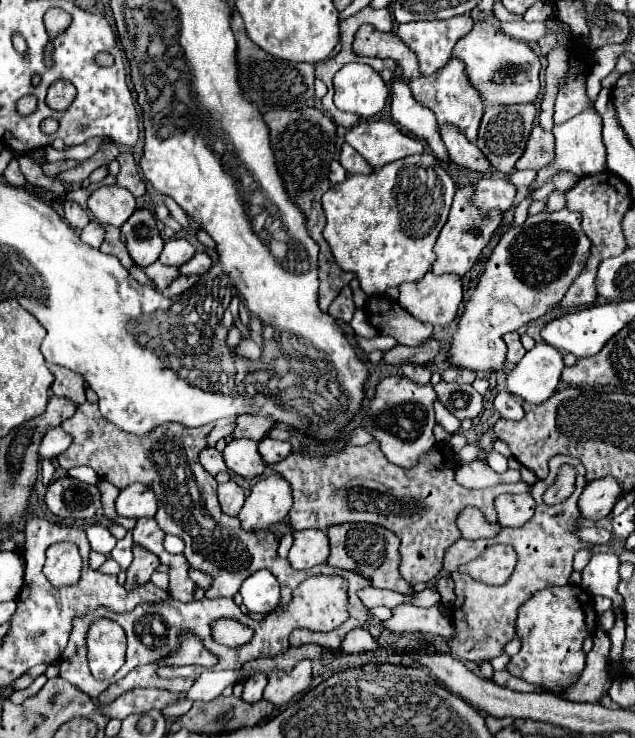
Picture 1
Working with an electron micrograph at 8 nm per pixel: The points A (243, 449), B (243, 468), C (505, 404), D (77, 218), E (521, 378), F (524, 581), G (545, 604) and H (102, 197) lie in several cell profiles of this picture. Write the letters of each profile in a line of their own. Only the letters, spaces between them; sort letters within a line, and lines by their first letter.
A B
C
D
E
F
G
H

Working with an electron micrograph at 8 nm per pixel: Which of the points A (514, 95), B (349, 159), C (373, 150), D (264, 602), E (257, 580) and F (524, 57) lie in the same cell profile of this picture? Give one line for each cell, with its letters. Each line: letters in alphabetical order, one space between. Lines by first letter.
A F
B
C
D E

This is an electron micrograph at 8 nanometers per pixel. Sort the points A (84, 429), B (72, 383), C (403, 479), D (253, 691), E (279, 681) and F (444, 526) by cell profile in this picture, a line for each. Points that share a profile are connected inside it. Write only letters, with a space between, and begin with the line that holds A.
A
B
C F
D
E

